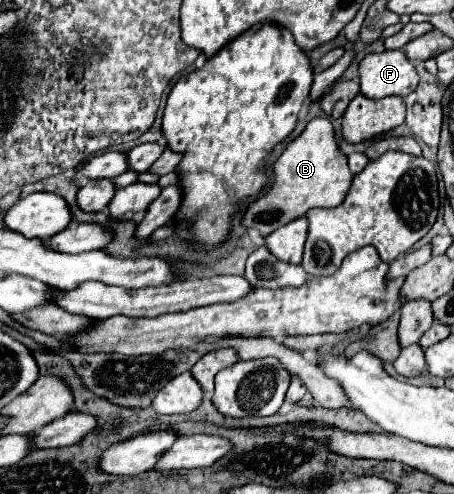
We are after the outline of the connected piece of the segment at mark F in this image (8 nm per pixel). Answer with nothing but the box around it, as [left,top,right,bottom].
[359,51,419,99]

